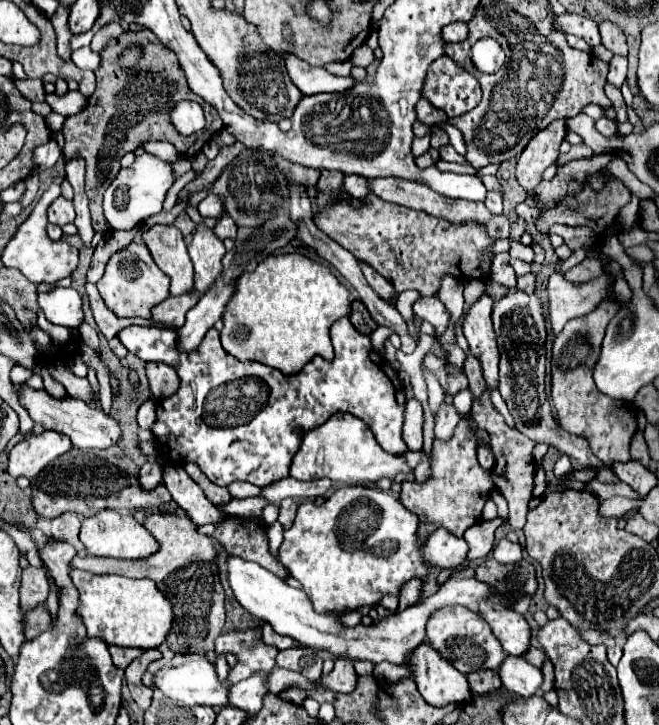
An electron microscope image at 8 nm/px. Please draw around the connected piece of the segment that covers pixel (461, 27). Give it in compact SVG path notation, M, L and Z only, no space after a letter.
M450 23L442 29L442 39L448 43L448 41L460 41L468 35L468 27L466 23Z

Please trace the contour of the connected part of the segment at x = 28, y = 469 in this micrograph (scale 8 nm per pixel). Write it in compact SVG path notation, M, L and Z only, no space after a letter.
M42 431L38 435L30 435L24 441L16 443L10 451L8 473L16 477L34 477L42 467L46 467L52 459L64 455L72 449L70 437L58 431Z

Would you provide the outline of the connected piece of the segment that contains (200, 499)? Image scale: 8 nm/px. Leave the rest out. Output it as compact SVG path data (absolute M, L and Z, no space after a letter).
M168 463L164 467L164 485L170 491L172 499L188 511L190 519L196 525L216 523L218 519L226 519L228 515L218 511L202 493L202 489L188 477L188 473L178 463Z

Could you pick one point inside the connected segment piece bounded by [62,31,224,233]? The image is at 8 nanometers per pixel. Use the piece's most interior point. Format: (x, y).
(129, 106)

